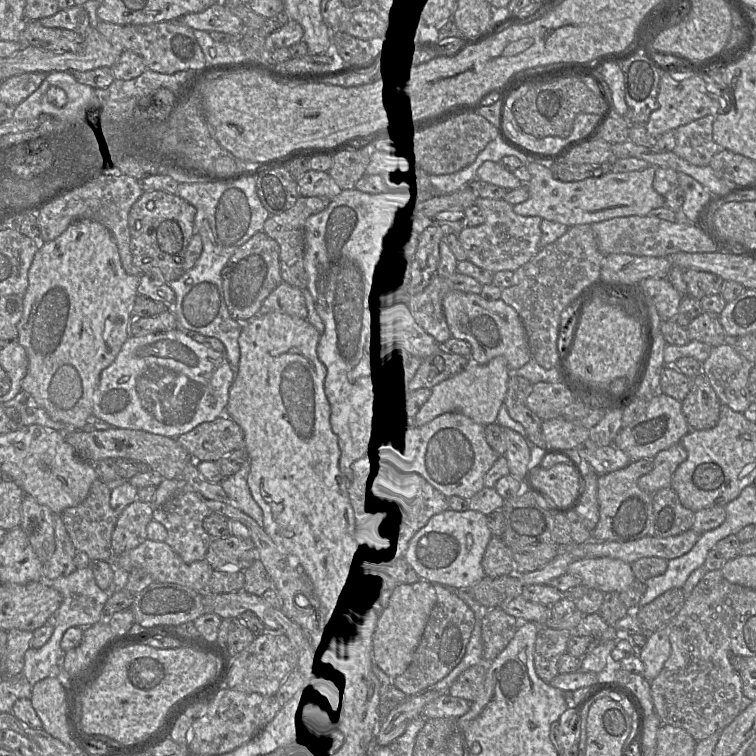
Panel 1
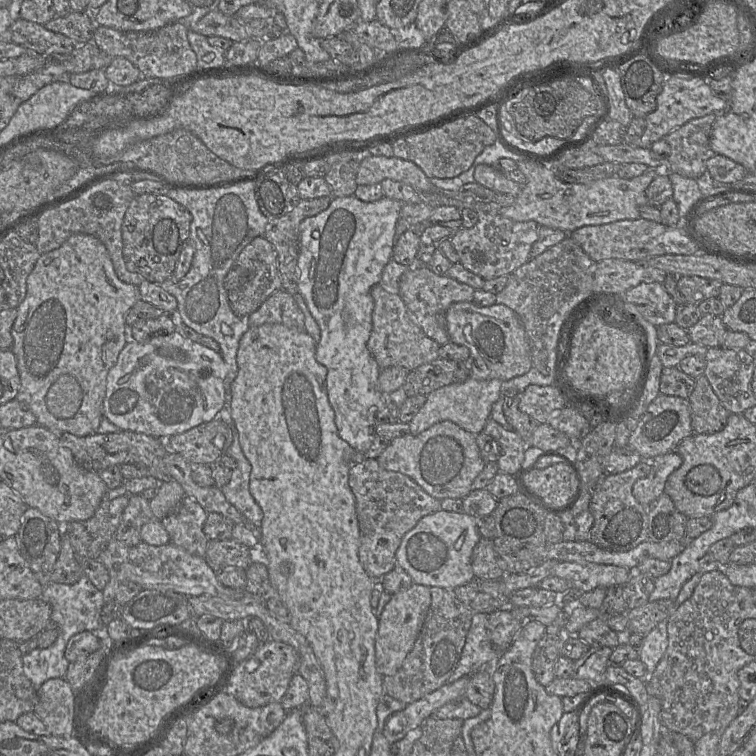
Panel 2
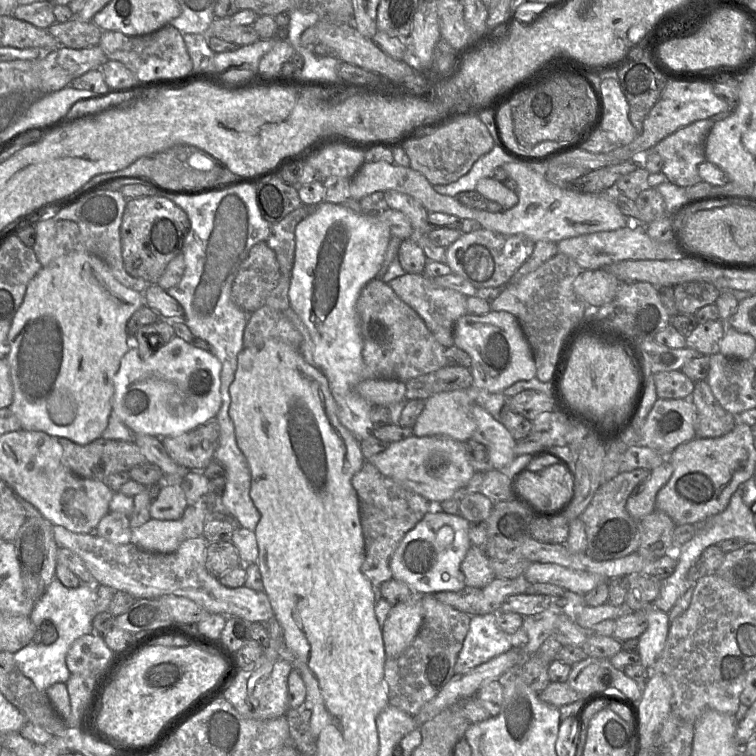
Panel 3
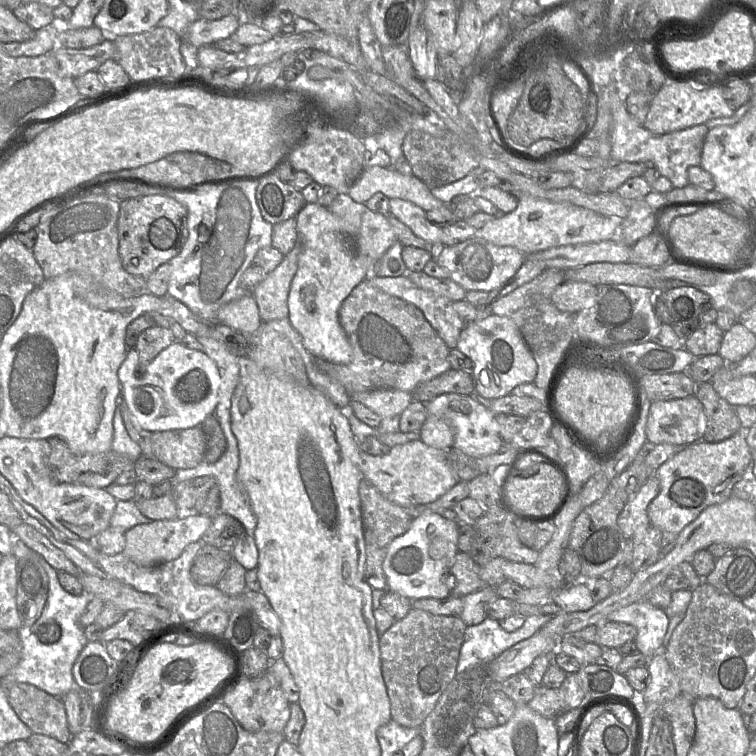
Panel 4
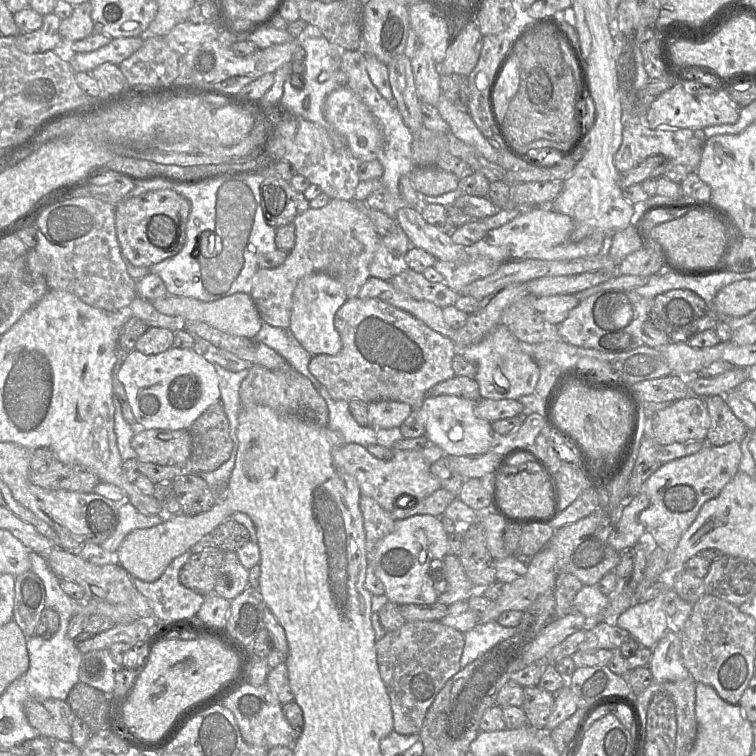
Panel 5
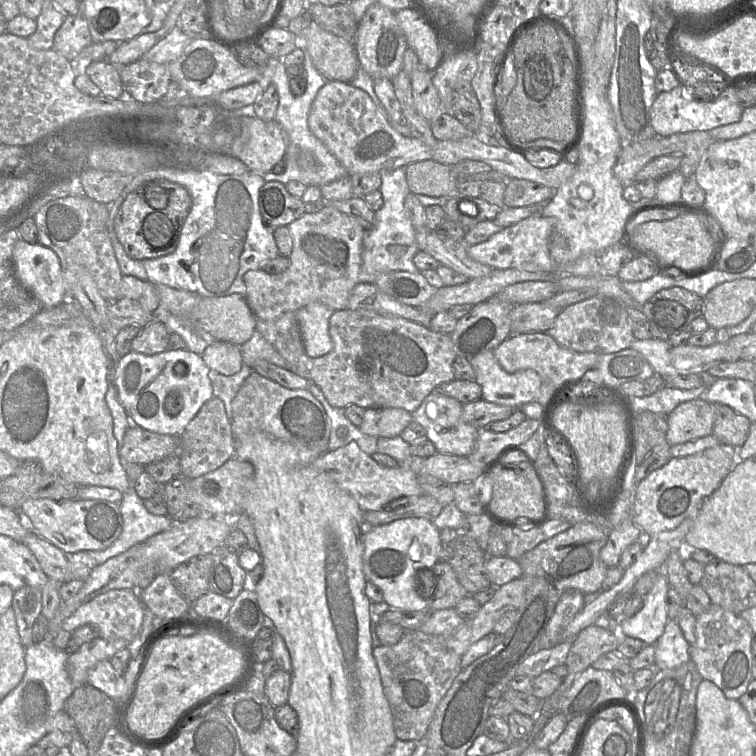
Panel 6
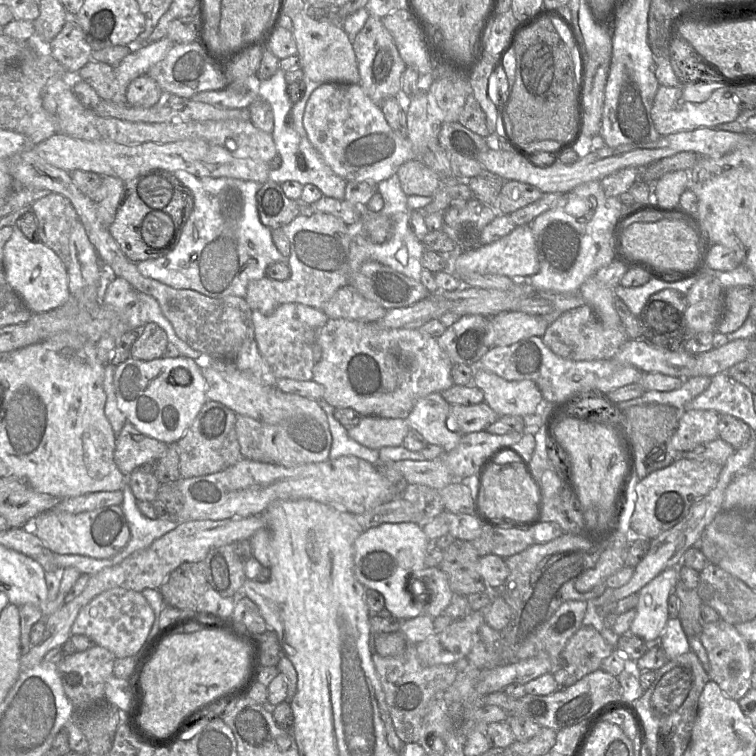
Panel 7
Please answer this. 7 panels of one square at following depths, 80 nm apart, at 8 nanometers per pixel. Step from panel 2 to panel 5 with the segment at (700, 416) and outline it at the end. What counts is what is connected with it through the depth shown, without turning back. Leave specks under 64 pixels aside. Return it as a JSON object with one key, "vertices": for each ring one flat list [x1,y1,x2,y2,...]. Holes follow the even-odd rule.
{"vertices":[[722,395,705,398,710,416,706,440,712,446,741,442,747,433,746,425,735,416]]}

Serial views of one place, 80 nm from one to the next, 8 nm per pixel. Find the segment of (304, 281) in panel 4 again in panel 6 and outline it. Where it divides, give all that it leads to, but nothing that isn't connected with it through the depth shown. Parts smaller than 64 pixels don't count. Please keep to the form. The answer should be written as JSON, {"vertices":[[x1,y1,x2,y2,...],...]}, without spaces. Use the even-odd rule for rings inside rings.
{"vertices":[[311,302,295,313,307,356,314,359,331,352,329,319,334,310,322,303]]}

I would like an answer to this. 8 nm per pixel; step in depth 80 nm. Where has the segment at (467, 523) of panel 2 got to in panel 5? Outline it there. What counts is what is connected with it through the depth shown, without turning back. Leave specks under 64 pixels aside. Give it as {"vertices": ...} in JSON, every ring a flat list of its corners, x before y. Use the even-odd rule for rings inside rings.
{"vertices":[[420,514,410,518,395,520,393,531,379,544,370,555,370,564,385,586,385,595,389,601,396,605,404,604,433,604,437,602,439,594,434,588,434,575,432,568,440,568,438,562,442,561,448,553,449,535,444,530,442,521,432,515]]}

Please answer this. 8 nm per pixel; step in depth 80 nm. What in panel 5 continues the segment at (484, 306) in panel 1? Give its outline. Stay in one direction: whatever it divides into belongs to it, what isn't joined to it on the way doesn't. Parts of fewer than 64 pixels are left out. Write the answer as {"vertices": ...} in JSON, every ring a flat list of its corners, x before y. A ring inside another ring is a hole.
{"vertices":[[503,323,480,343,459,349,458,352,476,368,474,379,479,385,480,398,519,400,535,392,540,377,539,368,530,356,521,351,519,340]]}

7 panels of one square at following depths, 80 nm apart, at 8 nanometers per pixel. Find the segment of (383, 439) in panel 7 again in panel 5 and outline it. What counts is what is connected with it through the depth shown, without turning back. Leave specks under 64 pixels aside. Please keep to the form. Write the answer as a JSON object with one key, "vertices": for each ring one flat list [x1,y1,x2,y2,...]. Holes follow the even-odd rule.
{"vertices":[[376,401,367,407,368,425,374,429,399,428,413,410,409,404,398,401]]}

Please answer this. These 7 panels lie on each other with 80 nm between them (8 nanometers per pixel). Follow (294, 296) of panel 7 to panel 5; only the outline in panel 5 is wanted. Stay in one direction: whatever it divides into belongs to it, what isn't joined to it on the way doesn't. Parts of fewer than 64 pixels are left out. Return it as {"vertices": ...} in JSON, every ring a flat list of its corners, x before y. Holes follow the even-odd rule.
{"vertices":[[332,199,325,207,309,208,294,220,295,245,287,253,285,262,273,269,258,269,252,278,250,296,260,318,270,326,287,329,293,303,293,292,298,281,312,273,324,273,340,282,345,289,347,299,358,296,359,290,370,277,369,269,378,248,380,236,370,218,357,206,355,201]]}

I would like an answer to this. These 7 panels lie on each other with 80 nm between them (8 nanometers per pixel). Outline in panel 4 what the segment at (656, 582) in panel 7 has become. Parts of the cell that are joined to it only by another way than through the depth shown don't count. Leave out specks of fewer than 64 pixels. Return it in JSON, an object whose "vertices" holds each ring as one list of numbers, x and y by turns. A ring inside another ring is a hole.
{"vertices":[[640,600,612,612,608,621,622,622,637,630,635,644,640,653,651,658,662,649,669,618,663,609]]}

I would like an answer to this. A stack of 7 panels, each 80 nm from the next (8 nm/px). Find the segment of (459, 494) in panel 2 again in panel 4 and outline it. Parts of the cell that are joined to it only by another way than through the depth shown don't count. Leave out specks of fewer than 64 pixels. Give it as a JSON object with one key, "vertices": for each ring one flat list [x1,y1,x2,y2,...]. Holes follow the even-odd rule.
{"vertices":[[413,440,390,448,389,453,382,456,367,454,359,448,358,467,363,478,370,481,385,498,409,508,434,502,459,482,447,454,448,450,428,446,422,440]]}

